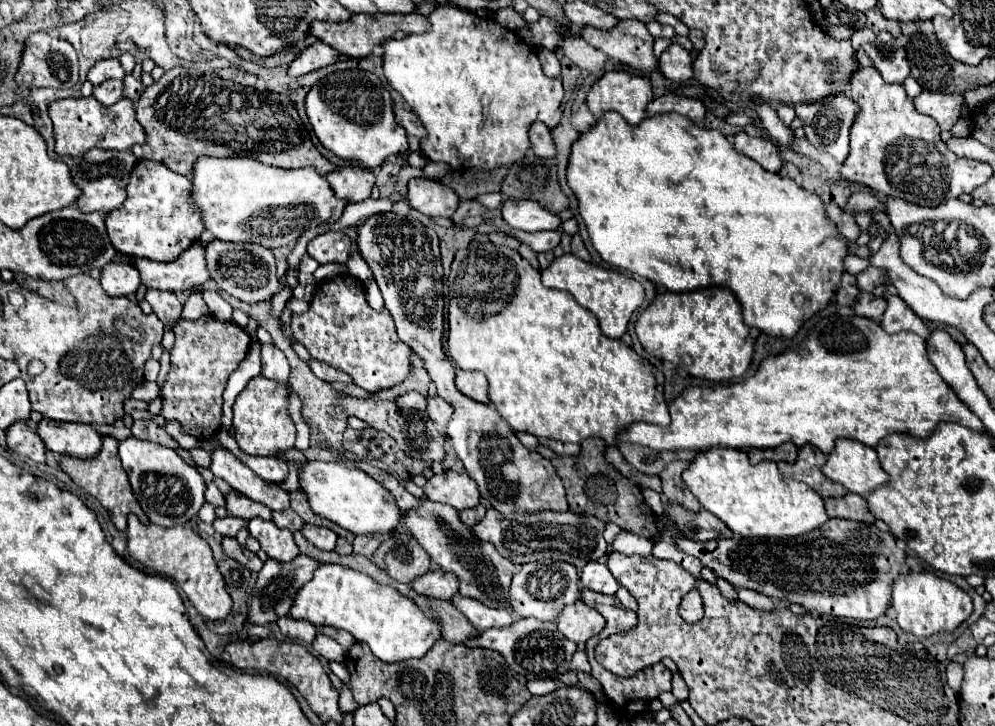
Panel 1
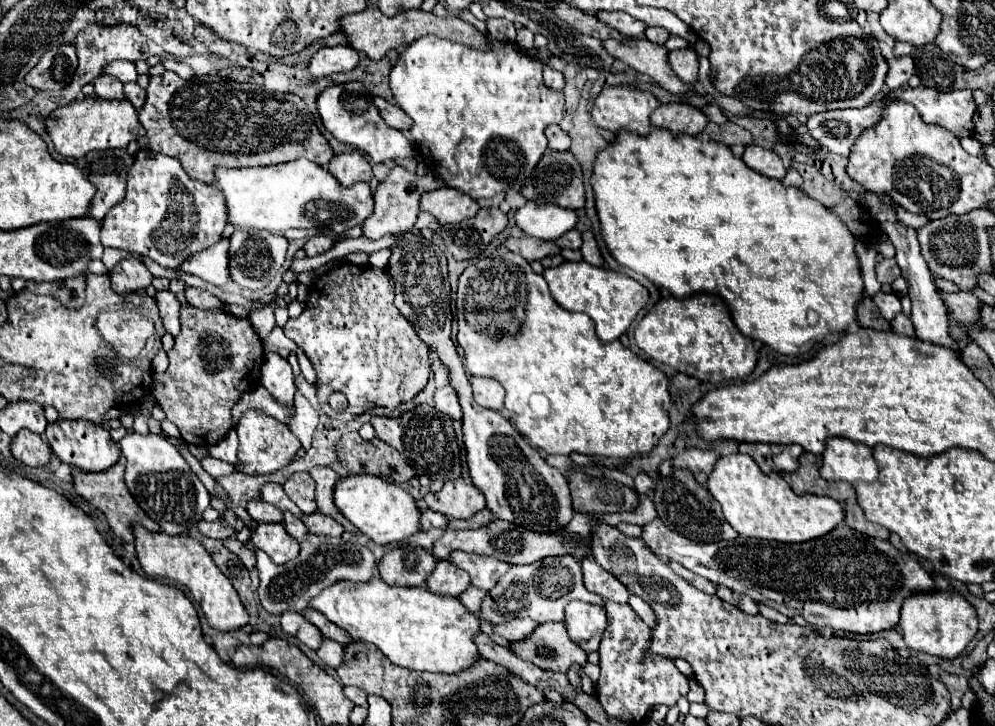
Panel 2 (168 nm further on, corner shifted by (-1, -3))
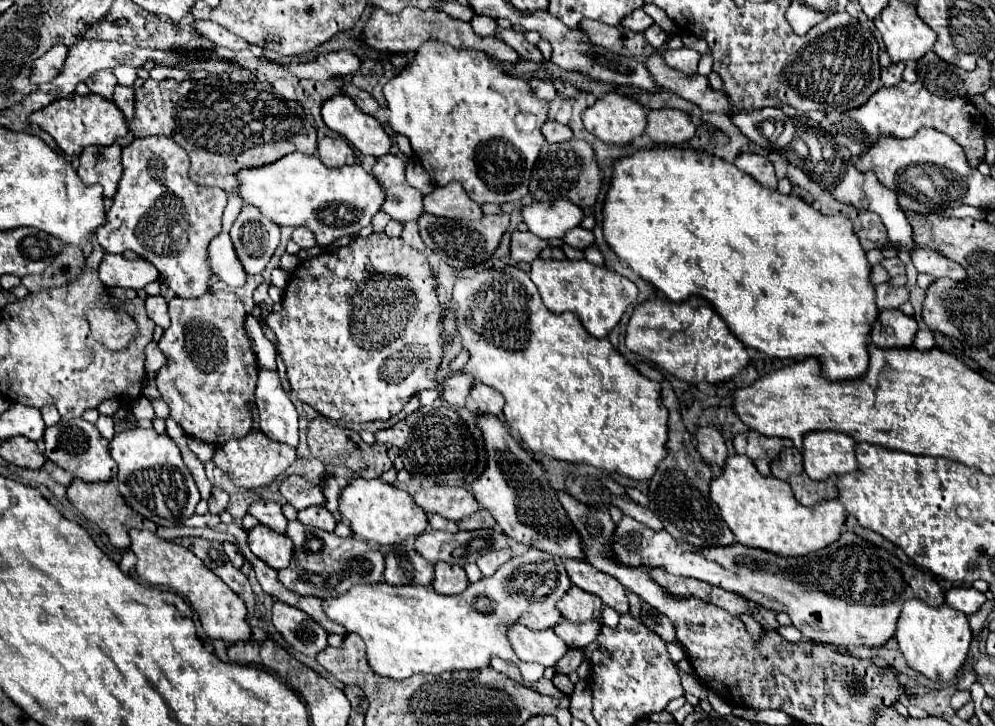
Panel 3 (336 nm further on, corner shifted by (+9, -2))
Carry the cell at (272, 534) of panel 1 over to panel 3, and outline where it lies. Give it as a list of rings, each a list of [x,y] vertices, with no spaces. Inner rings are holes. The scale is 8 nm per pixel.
[[[257,524],[249,534],[249,548],[251,552],[269,564],[273,570],[287,568],[291,562],[291,540],[283,534],[273,532],[269,526]]]

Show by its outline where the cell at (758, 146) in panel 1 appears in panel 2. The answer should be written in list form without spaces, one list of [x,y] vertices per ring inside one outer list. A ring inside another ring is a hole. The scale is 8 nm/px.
[[[747,145],[741,159],[751,169],[755,169],[757,173],[763,173],[765,177],[779,179],[779,181],[781,181],[781,177],[785,177],[785,167],[781,163],[781,157],[771,149],[765,149],[759,145]]]

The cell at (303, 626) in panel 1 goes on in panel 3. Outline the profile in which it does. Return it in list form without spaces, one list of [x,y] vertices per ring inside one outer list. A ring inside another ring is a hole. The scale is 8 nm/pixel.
[[[277,602],[273,606],[273,626],[287,644],[309,658],[315,658],[321,650],[327,648],[325,628],[321,628],[317,622],[313,622],[311,616],[305,616],[305,612],[289,604]]]

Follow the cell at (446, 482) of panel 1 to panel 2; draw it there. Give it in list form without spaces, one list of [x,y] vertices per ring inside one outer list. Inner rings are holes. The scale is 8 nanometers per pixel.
[[[457,477],[457,479],[445,481],[439,493],[425,493],[421,503],[423,507],[431,511],[439,511],[447,517],[469,519],[485,507],[485,497],[471,481]]]

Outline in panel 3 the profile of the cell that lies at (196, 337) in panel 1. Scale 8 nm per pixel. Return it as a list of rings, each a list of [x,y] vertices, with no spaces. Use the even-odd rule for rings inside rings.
[[[225,290],[207,292],[201,298],[193,300],[175,296],[169,302],[169,316],[171,326],[163,332],[163,338],[159,340],[159,348],[169,362],[157,372],[155,382],[163,400],[171,408],[171,418],[185,430],[187,436],[193,436],[209,444],[223,444],[231,438],[247,436],[247,432],[253,428],[251,410],[255,408],[253,392],[257,384],[259,366],[245,336],[243,302],[235,294]]]

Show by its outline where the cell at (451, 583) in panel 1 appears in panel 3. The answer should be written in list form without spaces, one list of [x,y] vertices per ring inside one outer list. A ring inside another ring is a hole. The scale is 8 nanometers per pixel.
[[[439,562],[435,564],[433,590],[439,594],[461,594],[469,586],[467,574],[461,566]]]

